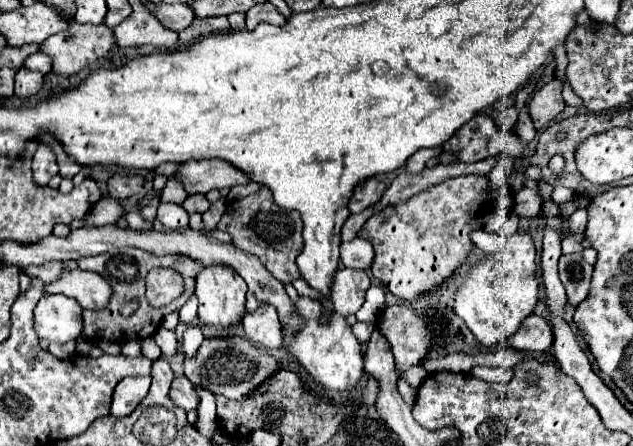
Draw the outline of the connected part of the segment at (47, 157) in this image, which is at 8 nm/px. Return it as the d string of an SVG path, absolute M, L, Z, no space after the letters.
M41 144L33 154L33 162L31 162L33 182L37 182L37 186L47 186L49 180L57 174L57 168L59 166L57 166L53 148L49 144Z

